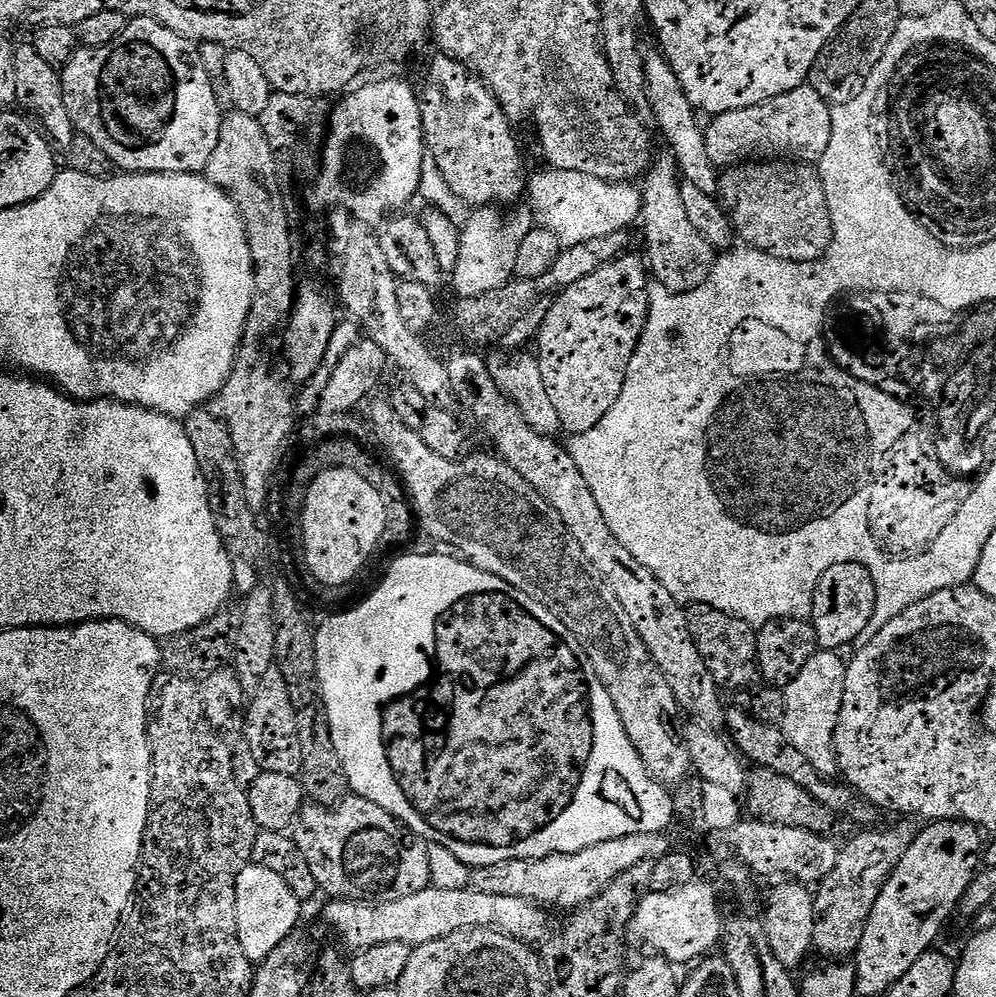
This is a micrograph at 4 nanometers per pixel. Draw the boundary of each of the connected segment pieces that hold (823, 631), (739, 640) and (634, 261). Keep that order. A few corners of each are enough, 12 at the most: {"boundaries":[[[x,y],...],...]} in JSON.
{"boundaries":[[[860,564],[830,566],[810,617],[821,649],[855,645],[875,616]],[[709,604],[687,613],[721,690],[760,680],[757,629]],[[611,260],[551,301],[538,351],[565,433],[622,394],[650,276]]]}

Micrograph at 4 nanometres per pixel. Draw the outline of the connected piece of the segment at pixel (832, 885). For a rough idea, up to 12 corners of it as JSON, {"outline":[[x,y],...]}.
{"outline":[[911,819],[860,833],[814,896],[811,943],[855,953],[890,874],[918,831]]}

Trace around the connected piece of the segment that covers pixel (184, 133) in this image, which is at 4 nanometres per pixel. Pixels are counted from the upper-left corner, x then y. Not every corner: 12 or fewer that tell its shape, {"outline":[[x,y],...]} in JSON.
{"outline":[[149,16],[62,69],[121,173],[207,169],[224,121],[199,47]]}

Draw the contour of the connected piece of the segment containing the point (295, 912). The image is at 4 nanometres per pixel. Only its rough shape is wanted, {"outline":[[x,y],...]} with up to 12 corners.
{"outline":[[253,863],[236,879],[246,958],[289,939],[302,901],[274,870]]}

